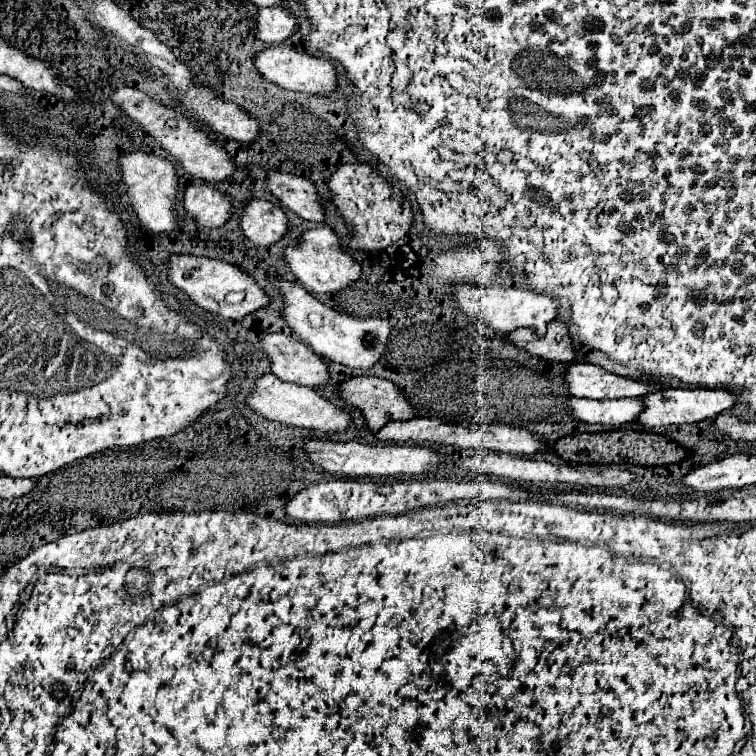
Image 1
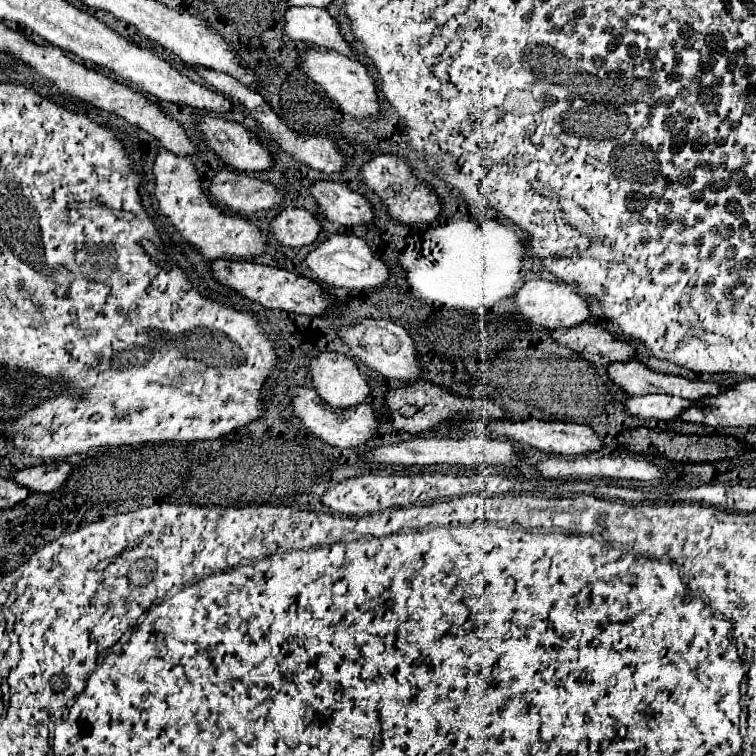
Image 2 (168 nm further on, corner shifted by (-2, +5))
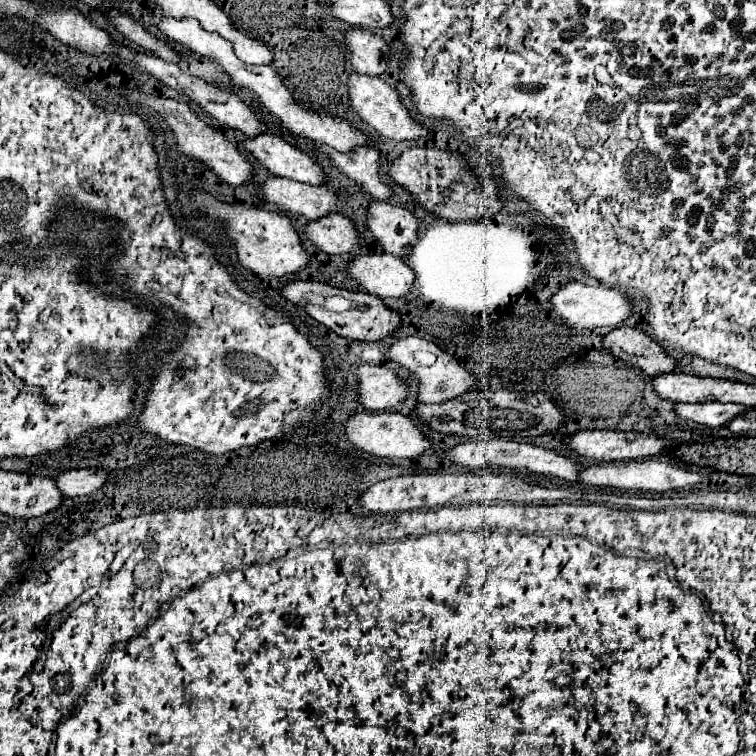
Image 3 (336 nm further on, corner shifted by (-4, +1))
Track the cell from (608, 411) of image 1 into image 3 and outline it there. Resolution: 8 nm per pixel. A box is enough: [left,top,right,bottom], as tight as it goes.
[673,402,745,428]

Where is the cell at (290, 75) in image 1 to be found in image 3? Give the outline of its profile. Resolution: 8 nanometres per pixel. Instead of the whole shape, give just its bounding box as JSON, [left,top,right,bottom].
[347,74,429,140]

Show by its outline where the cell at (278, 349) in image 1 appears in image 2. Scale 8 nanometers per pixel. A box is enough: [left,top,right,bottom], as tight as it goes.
[309,352,369,408]

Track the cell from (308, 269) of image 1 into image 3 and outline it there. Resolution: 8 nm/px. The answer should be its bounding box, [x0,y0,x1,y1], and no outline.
[345,254,413,298]

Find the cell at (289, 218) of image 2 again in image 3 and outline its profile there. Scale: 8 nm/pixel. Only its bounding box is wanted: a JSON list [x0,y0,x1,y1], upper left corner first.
[303,214,361,254]

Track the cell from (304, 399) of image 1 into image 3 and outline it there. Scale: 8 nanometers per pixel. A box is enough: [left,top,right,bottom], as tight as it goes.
[343,412,431,458]

